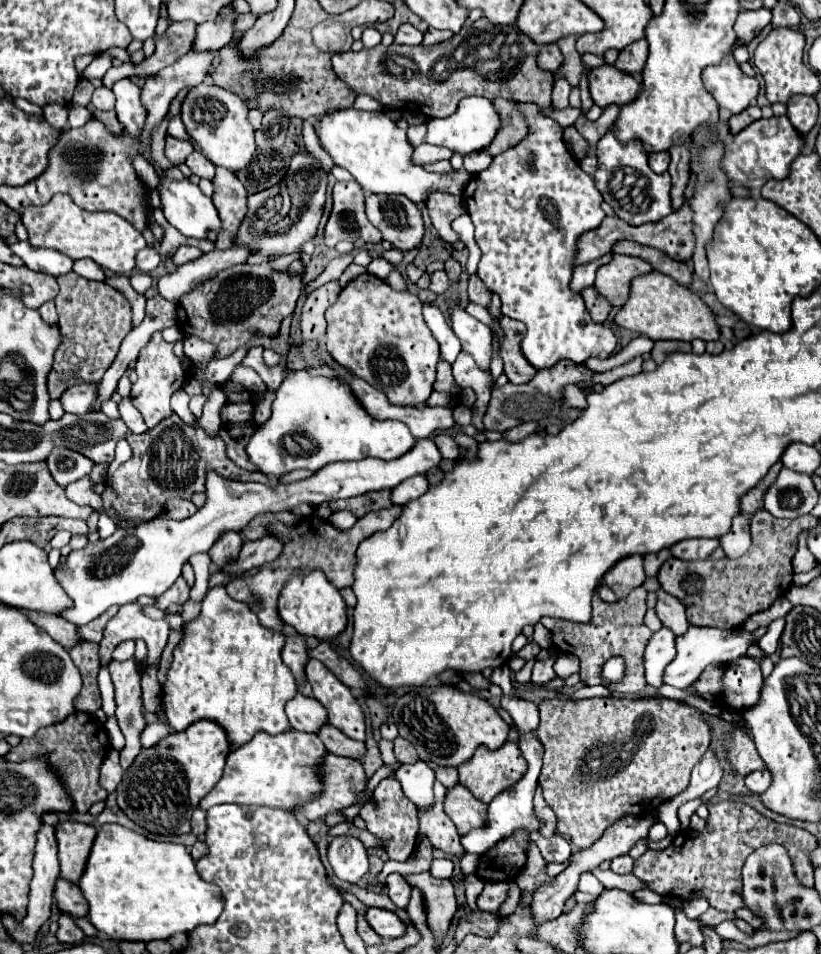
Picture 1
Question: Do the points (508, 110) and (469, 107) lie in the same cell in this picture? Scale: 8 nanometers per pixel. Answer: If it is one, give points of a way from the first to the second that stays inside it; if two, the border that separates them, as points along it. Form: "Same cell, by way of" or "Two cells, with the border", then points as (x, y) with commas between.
Two cells, with the border (486, 149), (493, 143), (502, 126), (501, 116), (498, 114), (497, 108), (492, 104), (492, 101)

